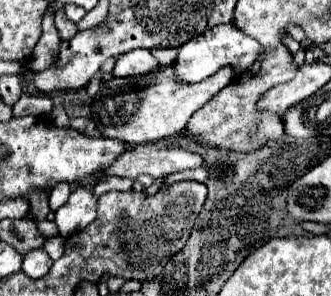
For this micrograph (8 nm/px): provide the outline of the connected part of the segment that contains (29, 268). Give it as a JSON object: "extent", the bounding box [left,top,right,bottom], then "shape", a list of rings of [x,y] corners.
{"extent":[22,248,52,278],"shape":[[[42,248],[28,252],[24,258],[24,264],[22,264],[22,272],[30,278],[42,278],[48,274],[50,268],[52,268],[52,260]]]}

